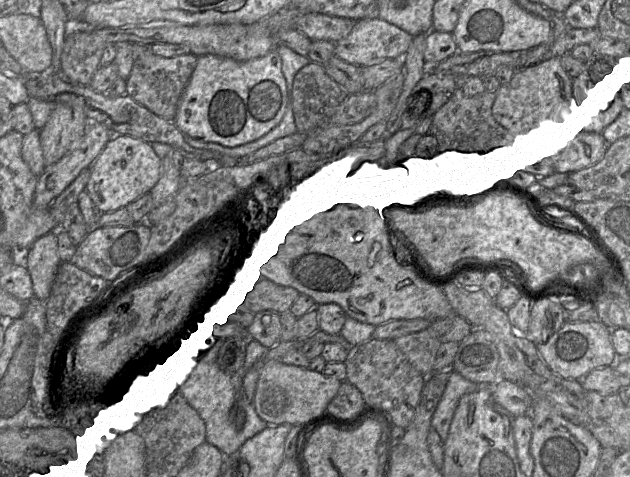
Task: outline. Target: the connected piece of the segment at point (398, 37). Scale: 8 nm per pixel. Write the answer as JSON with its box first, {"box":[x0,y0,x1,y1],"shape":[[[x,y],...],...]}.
{"box":[334,18,413,66],"shape":[[[379,18],[357,20],[352,31],[334,43],[334,56],[357,66],[373,66],[387,60],[402,59],[412,43],[413,36]]]}

